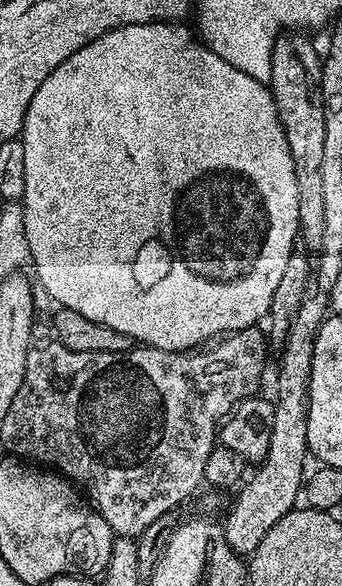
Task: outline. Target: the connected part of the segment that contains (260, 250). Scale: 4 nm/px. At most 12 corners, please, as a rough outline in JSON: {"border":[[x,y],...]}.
{"border":[[112,28],[26,110],[31,267],[191,352],[297,247],[268,84]]}

